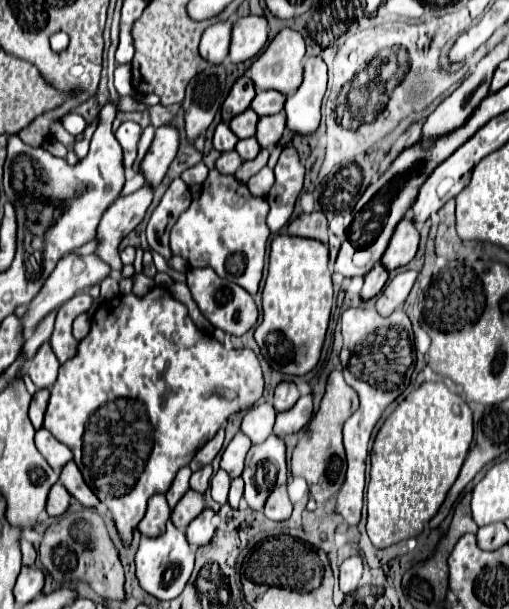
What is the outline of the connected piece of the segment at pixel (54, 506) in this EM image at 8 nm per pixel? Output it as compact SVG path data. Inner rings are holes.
M58 481L52 485L50 493L48 493L48 501L46 501L46 513L50 517L58 517L68 509L68 499L70 493L64 489L64 485Z

